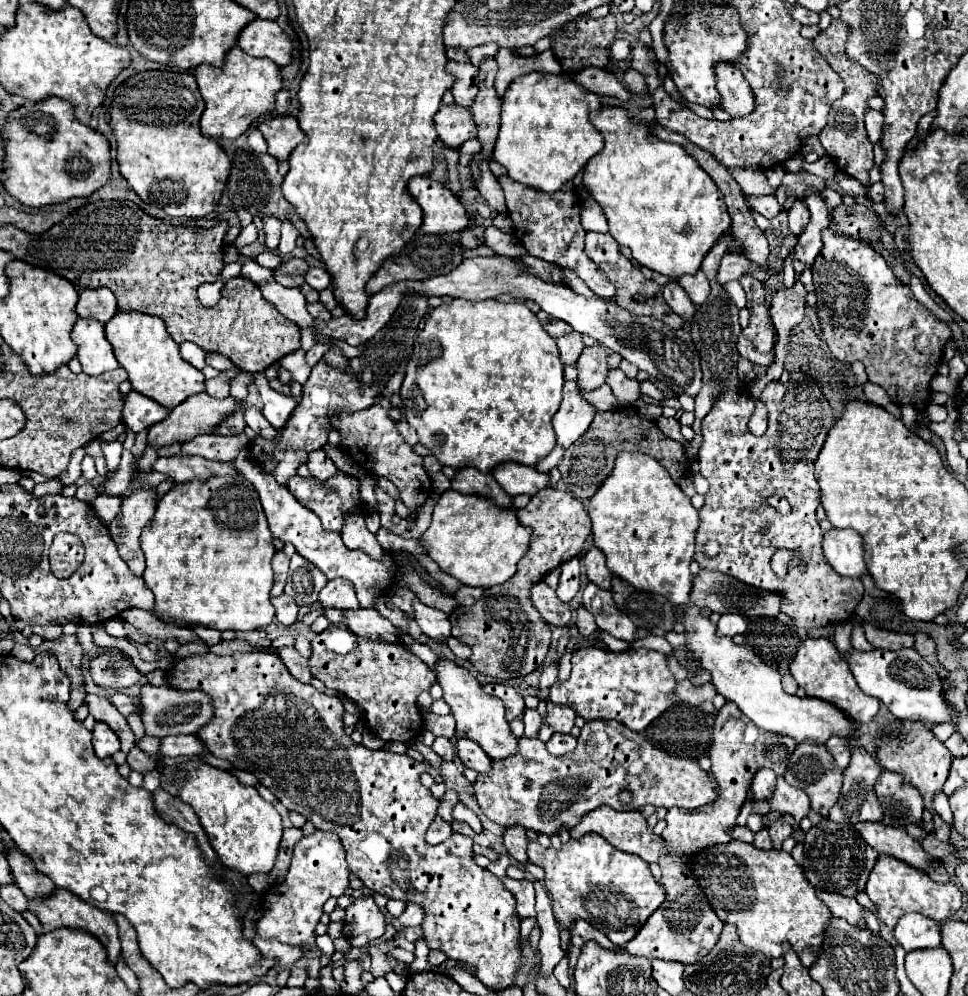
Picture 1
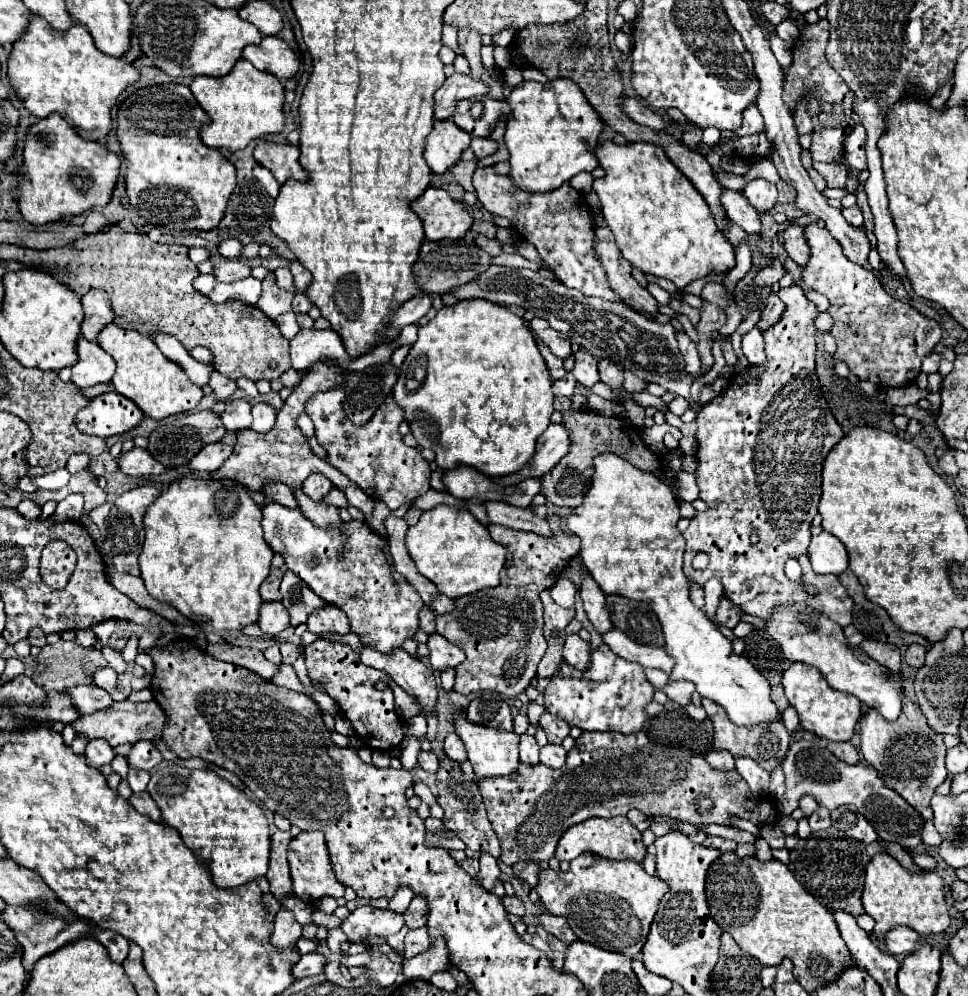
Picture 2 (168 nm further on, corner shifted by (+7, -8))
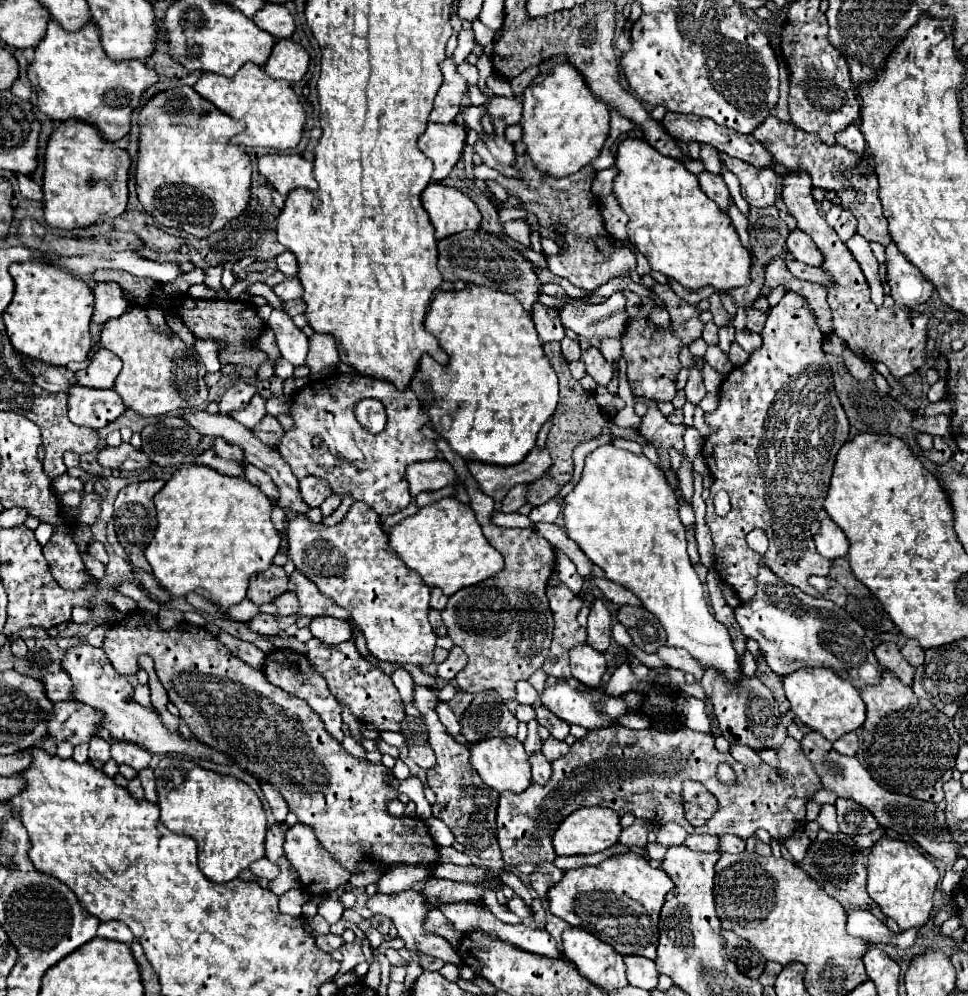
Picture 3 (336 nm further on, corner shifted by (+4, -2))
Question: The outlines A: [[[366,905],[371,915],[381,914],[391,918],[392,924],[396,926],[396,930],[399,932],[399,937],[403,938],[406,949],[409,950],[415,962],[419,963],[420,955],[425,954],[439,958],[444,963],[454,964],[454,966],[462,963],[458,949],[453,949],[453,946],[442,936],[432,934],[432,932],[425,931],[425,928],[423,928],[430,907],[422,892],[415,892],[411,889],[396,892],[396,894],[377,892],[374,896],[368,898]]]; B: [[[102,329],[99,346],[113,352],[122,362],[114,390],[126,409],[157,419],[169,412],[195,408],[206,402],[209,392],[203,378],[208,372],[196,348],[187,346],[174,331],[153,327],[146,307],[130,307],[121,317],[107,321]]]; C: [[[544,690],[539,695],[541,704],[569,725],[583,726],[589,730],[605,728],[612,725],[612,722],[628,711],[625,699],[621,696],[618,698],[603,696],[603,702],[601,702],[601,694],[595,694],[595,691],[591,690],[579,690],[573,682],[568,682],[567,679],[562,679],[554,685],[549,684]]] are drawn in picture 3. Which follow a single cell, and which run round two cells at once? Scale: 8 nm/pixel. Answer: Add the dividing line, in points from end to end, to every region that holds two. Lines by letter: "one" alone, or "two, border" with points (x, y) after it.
A: one
B: one
C: one

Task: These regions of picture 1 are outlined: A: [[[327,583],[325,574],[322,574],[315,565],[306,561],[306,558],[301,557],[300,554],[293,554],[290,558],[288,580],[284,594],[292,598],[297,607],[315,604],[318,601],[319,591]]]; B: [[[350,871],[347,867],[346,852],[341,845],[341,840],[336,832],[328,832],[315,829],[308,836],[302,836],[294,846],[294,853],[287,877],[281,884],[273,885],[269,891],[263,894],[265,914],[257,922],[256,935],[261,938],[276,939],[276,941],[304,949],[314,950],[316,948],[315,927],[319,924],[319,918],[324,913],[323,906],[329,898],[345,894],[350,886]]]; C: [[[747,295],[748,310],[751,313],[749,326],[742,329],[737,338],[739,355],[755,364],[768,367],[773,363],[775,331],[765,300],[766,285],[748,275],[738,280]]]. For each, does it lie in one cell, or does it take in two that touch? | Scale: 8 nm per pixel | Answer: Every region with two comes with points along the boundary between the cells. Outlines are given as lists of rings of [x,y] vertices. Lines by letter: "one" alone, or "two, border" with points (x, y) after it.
A: one
B: one
C: one

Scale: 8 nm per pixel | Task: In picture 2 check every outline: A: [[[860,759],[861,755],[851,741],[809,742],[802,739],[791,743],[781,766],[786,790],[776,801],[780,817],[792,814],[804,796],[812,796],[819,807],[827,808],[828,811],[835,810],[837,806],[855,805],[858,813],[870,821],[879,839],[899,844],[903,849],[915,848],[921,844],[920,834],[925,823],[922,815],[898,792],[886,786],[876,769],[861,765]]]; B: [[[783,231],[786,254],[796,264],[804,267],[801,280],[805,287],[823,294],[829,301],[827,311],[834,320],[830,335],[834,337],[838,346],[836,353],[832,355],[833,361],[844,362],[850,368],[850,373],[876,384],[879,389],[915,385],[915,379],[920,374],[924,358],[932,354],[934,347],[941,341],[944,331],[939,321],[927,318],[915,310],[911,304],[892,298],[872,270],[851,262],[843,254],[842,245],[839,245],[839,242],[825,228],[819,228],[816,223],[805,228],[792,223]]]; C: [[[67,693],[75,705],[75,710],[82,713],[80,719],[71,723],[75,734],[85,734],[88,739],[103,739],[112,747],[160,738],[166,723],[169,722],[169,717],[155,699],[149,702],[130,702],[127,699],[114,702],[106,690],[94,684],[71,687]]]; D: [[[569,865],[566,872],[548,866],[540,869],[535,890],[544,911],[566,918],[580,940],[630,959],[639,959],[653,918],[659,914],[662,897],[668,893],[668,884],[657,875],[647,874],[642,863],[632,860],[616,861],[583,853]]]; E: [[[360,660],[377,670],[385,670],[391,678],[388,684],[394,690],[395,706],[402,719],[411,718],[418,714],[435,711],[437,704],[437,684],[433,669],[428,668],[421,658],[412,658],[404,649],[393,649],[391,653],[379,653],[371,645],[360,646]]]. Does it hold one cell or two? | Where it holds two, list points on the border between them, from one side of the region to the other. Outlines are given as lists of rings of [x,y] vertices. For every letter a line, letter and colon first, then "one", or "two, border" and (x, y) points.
A: two, border (824, 742), (824, 746), (841, 761), (850, 765), (859, 763)
B: two, border (805, 228), (803, 236), (809, 250), (809, 256), (804, 267)
C: two, border (114, 703), (93, 713), (82, 715)
D: one
E: two, border (391, 681), (403, 688), (418, 702), (421, 712)

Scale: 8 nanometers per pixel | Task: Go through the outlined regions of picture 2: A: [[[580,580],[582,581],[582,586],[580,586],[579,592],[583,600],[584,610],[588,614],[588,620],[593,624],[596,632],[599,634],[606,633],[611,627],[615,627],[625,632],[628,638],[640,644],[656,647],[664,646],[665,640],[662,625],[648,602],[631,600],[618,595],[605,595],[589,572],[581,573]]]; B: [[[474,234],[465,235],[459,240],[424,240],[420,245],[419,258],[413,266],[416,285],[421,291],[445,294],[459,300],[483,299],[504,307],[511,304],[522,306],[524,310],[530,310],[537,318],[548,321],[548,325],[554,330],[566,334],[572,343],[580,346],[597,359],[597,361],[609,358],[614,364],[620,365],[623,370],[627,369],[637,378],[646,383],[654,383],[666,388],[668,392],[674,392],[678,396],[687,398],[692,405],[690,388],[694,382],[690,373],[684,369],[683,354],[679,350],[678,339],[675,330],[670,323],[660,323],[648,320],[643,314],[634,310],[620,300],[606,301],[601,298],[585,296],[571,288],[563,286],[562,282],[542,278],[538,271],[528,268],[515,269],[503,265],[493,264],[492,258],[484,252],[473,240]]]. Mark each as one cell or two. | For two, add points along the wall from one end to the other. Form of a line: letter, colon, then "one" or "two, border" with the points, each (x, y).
A: two, border (605, 595), (604, 599), (609, 620), (613, 626)
B: two, border (493, 264), (469, 283), (460, 284), (448, 292)

